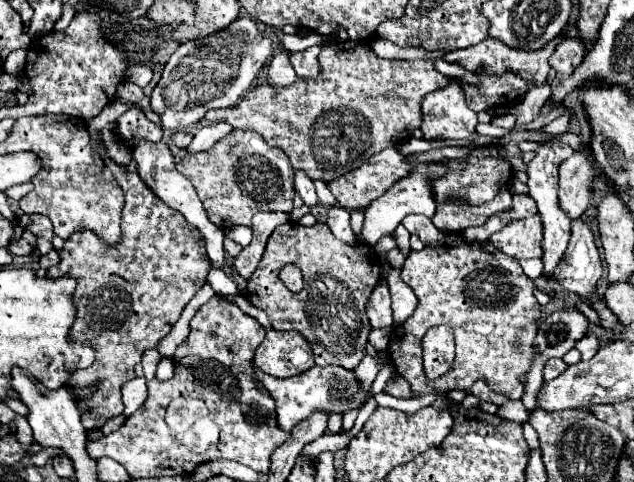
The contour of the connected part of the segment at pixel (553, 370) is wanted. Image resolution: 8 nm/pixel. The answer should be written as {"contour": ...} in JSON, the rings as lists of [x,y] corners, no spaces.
{"contour":[[[551,358],[551,360],[545,364],[545,372],[543,372],[545,382],[549,382],[549,380],[557,378],[557,376],[559,376],[561,372],[565,372],[567,368],[569,368],[569,364],[561,362],[561,358]]]}

